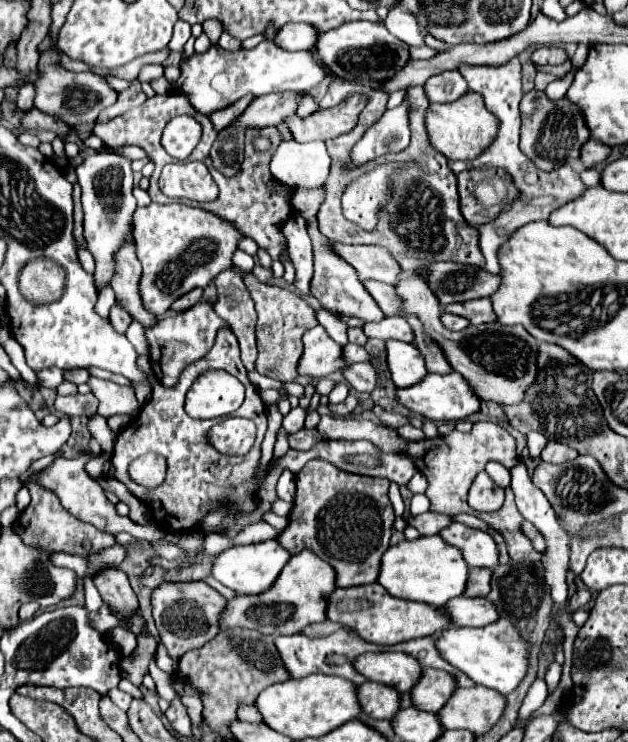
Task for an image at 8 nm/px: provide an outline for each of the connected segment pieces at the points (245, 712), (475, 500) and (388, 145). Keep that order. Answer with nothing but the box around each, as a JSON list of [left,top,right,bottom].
[[238,704,262,722],[470,472,504,512],[348,104,410,168]]

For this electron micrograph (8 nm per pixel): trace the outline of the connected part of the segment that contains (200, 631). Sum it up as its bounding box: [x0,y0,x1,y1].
[152,582,226,660]

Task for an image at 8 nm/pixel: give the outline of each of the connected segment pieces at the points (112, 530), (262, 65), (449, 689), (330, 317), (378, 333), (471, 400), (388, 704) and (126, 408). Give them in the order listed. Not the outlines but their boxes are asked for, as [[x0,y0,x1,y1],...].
[[32,437,166,542],[174,40,326,114],[410,668,456,712],[316,308,348,346],[364,316,414,342],[396,372,480,422],[358,682,398,720],[88,376,140,418]]

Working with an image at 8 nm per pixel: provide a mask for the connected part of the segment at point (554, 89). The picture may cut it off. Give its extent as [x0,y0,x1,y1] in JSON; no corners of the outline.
[544,76,572,102]

